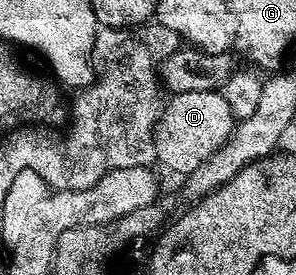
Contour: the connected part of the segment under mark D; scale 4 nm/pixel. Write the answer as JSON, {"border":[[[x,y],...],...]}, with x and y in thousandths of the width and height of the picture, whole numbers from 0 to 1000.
{"border":[[[642,327],[584,342],[557,371],[547,429],[520,469],[520,571],[588,629],[632,636],[736,545],[777,498],[797,451],[791,407],[770,389],[747,335]]]}

